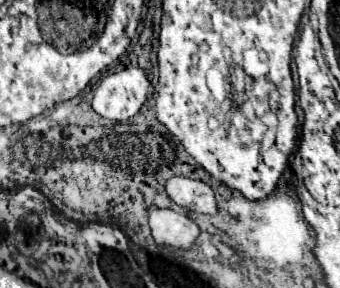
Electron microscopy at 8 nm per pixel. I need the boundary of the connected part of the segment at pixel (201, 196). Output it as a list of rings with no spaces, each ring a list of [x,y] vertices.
[[[170,177],[166,181],[168,197],[194,213],[216,213],[216,199],[214,191],[204,181],[194,181],[188,177]]]

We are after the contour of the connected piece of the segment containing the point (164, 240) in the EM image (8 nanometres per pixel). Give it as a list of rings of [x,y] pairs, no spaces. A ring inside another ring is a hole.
[[[150,209],[148,223],[158,245],[190,249],[200,233],[198,225],[186,213],[174,209]]]

